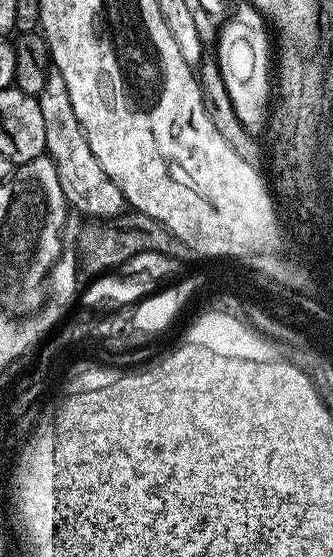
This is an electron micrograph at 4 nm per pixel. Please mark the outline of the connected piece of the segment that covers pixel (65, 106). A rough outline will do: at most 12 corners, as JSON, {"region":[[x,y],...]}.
{"region":[[51,70],[36,97],[45,154],[87,220],[127,206],[76,121],[68,85]]}

